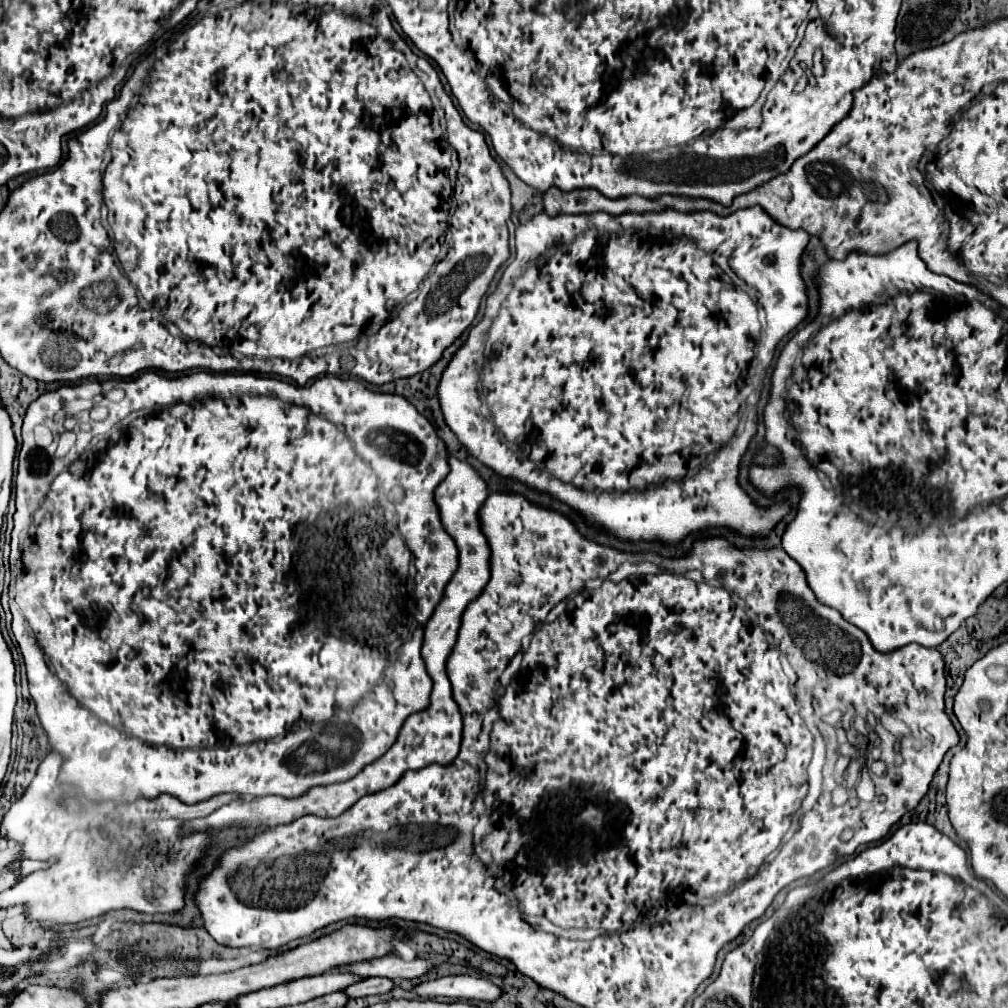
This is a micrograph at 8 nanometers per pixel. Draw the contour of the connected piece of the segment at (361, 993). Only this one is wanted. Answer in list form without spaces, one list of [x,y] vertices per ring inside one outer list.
[[[369,977],[359,981],[357,985],[351,985],[345,989],[345,993],[349,993],[351,999],[355,997],[367,997],[367,995],[381,995],[381,993],[389,993],[395,987],[395,983],[387,977]]]

